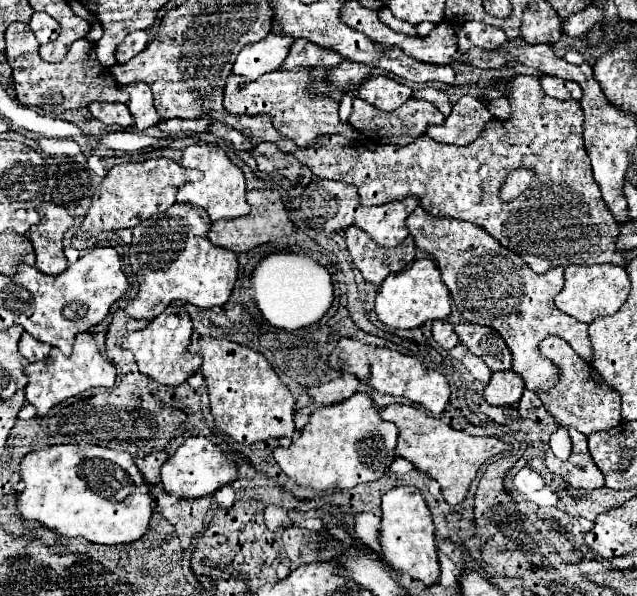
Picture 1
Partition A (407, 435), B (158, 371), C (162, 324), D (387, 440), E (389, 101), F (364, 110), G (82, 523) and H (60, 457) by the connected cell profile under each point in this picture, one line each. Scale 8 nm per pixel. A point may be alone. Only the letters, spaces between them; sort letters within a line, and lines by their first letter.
A
B C
D
E
F
G H

